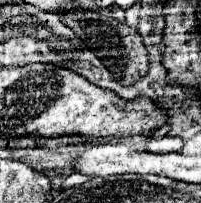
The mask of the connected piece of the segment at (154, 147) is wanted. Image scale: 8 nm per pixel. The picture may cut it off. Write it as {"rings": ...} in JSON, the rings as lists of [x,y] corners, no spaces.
{"rings":[[[162,137],[162,139],[148,139],[146,149],[152,153],[180,153],[184,141],[180,137]]]}

